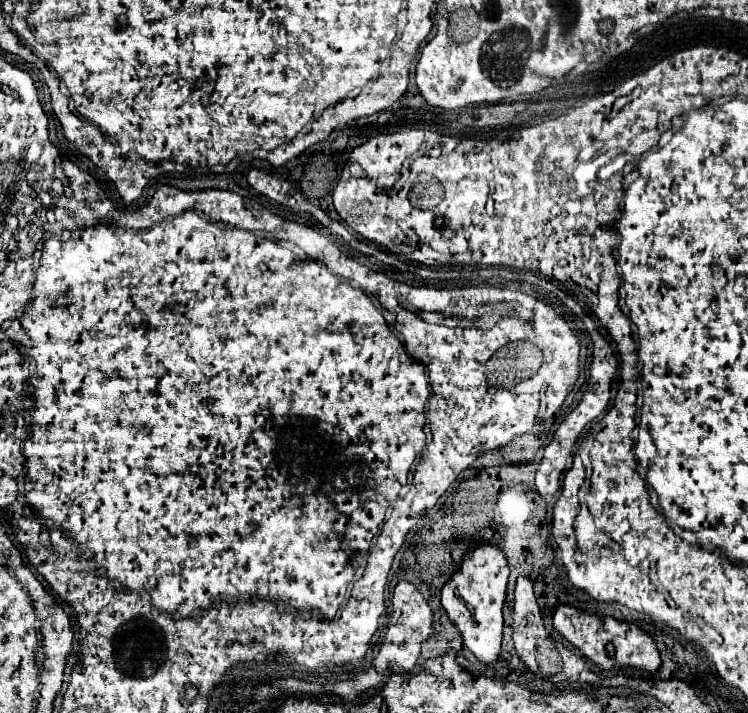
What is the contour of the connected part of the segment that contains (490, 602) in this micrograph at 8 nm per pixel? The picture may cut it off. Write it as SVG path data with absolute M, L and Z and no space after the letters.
M483 545L471 551L459 571L441 589L441 605L463 637L463 645L485 665L493 665L501 653L503 601L507 593L509 567L501 549Z

